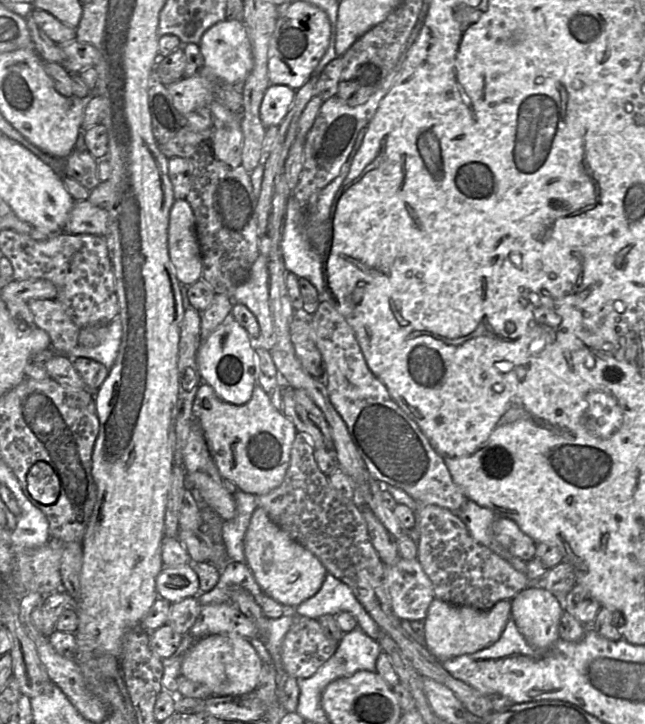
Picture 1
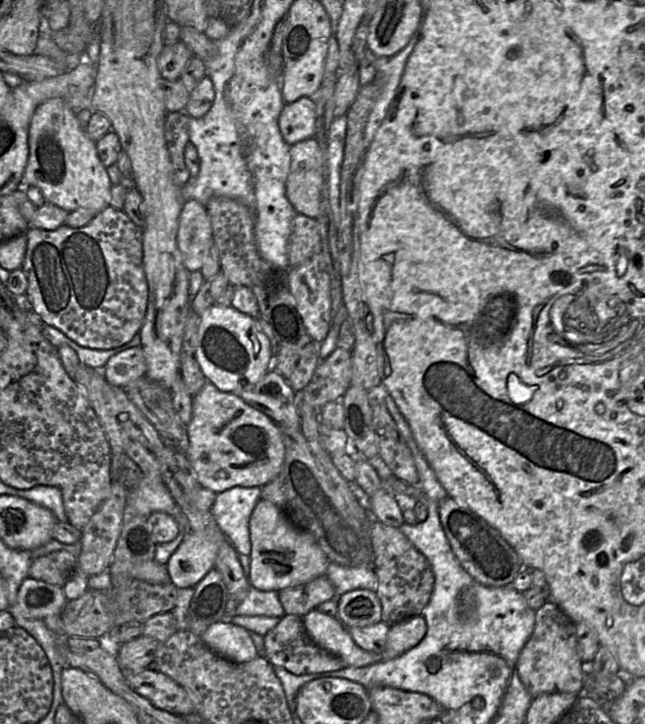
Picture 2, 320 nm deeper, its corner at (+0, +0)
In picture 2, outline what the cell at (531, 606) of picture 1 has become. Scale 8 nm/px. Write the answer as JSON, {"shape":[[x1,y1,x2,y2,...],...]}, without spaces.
{"shape":[[547,601,535,611,534,630,519,654,517,671,533,698,555,692,584,694,584,673,578,653,576,624,554,602]]}

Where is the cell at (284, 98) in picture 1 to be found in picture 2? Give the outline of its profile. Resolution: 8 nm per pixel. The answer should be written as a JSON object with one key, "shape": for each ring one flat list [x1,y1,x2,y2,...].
{"shape":[[301,97,292,103,285,104,280,113,278,125,284,141,289,146,315,138,316,105,312,98]]}

